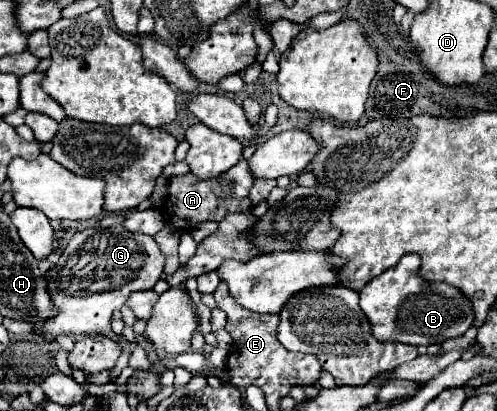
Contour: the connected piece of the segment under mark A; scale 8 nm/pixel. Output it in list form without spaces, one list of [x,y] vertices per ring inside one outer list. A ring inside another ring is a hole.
[[[241,160],[227,172],[223,172],[217,178],[211,180],[199,180],[195,174],[183,174],[183,176],[173,176],[169,186],[171,186],[171,196],[167,198],[167,208],[165,214],[171,214],[171,224],[177,226],[179,230],[191,230],[193,226],[213,220],[221,222],[225,214],[231,212],[251,212],[251,200],[249,200],[249,190],[255,182],[255,176],[249,170],[249,164]]]

